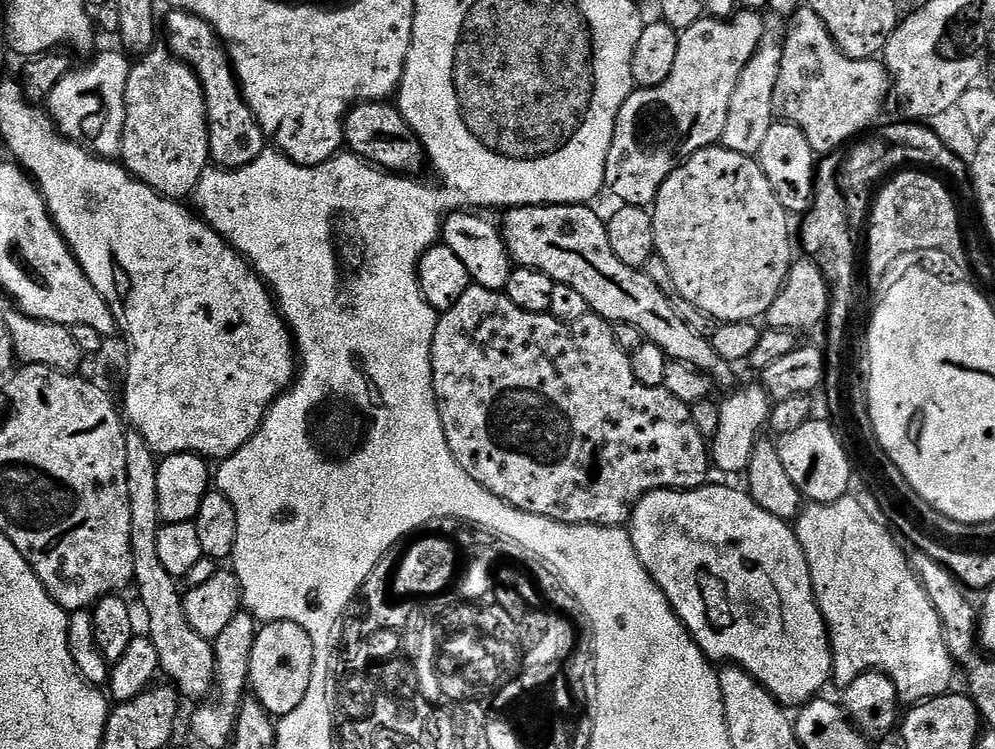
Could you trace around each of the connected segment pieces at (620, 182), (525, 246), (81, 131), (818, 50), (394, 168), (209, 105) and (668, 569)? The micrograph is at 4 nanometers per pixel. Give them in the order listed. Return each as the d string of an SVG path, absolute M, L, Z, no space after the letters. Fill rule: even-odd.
M740 10L727 19L702 18L694 22L694 26L679 33L674 64L668 77L649 88L637 87L622 102L604 167L604 188L612 191L620 199L621 205L633 204L639 208L648 208L655 200L656 191L660 189L669 169L681 163L685 154L695 152L698 146L712 146L719 141L738 66L756 55L760 40L766 33L764 20L760 16L763 15L756 10Z
M526 204L521 208L507 209L507 211L503 213L503 216L504 224L502 223L502 231L504 234L504 241L508 247L508 255L513 261L515 261L517 265L519 265L519 267L537 268L538 270L542 270L545 274L547 274L551 280L555 280L557 284L574 286L574 290L578 290L578 294L582 294L582 298L586 298L589 309L591 309L595 315L598 315L602 319L609 322L629 324L630 326L634 326L640 331L641 337L643 337L647 343L658 346L667 354L669 360L686 362L695 368L699 368L701 372L705 372L709 378L715 381L715 383L716 380L720 384L728 384L731 382L733 365L726 358L722 358L717 354L716 351L714 351L714 346L712 345L711 339L709 339L705 333L690 330L690 326L686 326L686 322L682 322L682 318L678 318L678 314L673 310L673 308L670 306L670 302L668 301L668 292L665 291L665 289L660 289L659 286L647 276L647 271L635 268L634 266L626 266L626 262L621 262L618 259L618 254L614 254L614 250L610 250L610 238L608 237L607 223L605 223L605 221L602 219L602 216L600 220L599 214L592 209L592 206L589 206L588 204Z
M123 51L104 52L93 64L65 71L50 90L46 111L52 117L57 132L73 144L87 148L93 156L116 158L120 154L120 139L124 133L124 95L130 60Z
M796 8L790 20L793 28L783 41L780 76L776 79L778 108L784 111L787 123L798 125L806 134L813 152L832 154L879 118L884 103L890 100L890 77L879 59L852 60L842 54L812 8Z
M357 102L353 104L348 109L342 123L343 143L353 156L367 160L369 164L381 170L387 170L392 174L416 174L416 171L422 166L425 167L426 164L424 148L421 147L419 137L406 122L406 118L400 114L399 107L392 105L391 108L390 105L391 103L388 102Z
M172 10L162 20L162 36L168 39L167 51L177 56L196 74L196 81L204 92L204 105L208 111L208 155L221 168L240 168L249 164L266 148L266 137L258 126L250 106L240 93L236 74L228 61L219 36L202 18L190 12Z
M710 484L683 490L658 488L655 492L644 493L635 501L631 509L630 523L626 531L632 537L632 545L642 566L652 575L652 580L659 586L660 593L668 599L668 605L672 607L677 619L691 634L696 645L700 647L700 651L708 657L709 661L724 660L720 662L731 662L733 665L745 668L771 696L775 696L780 701L781 705L803 706L821 691L819 688L824 683L832 680L832 646L828 642L828 628L824 624L820 607L816 605L816 595L812 589L806 554L798 542L795 527L789 521L779 520L774 514L762 510L762 506L755 504L747 491L740 489L739 492L736 488L723 488L720 484Z

